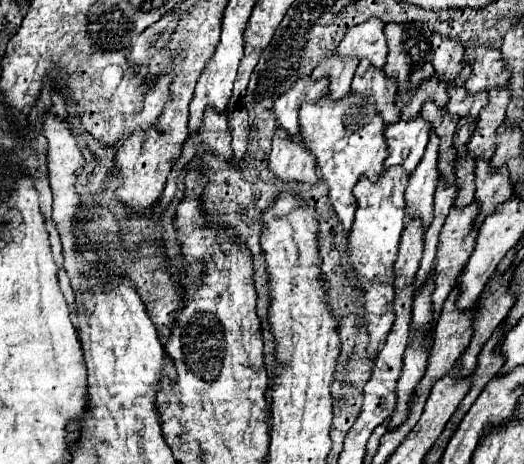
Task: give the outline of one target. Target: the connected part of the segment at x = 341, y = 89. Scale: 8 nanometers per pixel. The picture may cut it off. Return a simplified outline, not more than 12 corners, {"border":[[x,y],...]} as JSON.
{"border":[[324,59],[312,71],[312,77],[330,77],[330,97],[350,93],[358,61]]}

